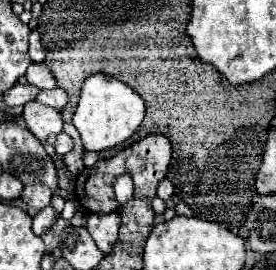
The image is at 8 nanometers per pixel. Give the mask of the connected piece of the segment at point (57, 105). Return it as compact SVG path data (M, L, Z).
M59 87L53 89L53 91L39 91L35 101L39 101L41 105L47 105L47 107L53 107L53 109L61 111L67 105L67 93L61 91Z

